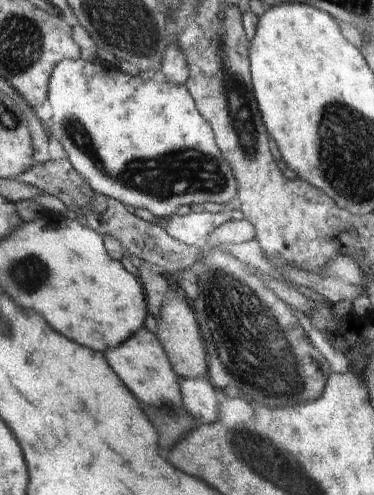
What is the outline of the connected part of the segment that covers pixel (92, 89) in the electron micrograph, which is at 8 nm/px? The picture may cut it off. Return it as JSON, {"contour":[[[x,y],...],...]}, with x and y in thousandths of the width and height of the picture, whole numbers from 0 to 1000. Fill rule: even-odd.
{"contour":[[[214,115],[211,119],[171,119],[139,143],[134,170],[134,210],[142,222],[136,238],[136,269],[152,279],[171,303],[187,331],[225,358],[225,364],[241,374],[246,384],[273,390],[278,396],[310,402],[316,408],[353,416],[358,422],[393,420],[417,438],[444,440],[465,428],[479,416],[508,416],[511,412],[545,412],[545,408],[578,408],[578,412],[602,414],[623,408],[634,396],[634,368],[628,352],[620,347],[602,315],[594,315],[580,297],[570,263],[556,246],[529,226],[513,192],[503,186],[497,172],[449,168],[425,156],[385,166],[374,152],[350,154],[324,143],[310,129],[291,129],[267,119],[233,123]]]}

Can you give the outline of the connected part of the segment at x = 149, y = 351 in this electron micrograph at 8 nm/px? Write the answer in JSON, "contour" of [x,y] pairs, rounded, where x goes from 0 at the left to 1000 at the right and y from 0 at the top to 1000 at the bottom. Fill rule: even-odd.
{"contour":[[[393,663],[369,669],[350,685],[313,699],[307,705],[286,707],[278,719],[289,723],[289,735],[310,756],[364,792],[364,804],[401,816],[401,820],[457,820],[463,826],[489,824],[484,798],[484,776],[479,760],[465,752],[463,739],[428,695],[422,679],[412,679]]]}

